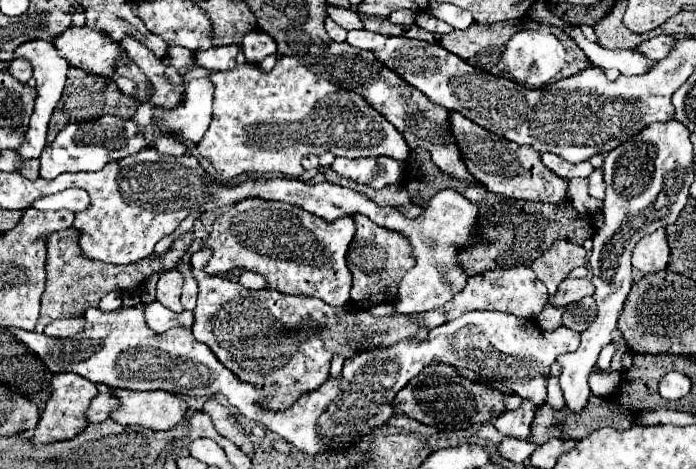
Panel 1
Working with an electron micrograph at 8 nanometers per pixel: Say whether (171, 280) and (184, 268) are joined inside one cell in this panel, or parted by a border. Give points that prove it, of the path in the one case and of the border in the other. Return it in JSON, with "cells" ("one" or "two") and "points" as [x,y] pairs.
{"cells":"two","points":[[177,268],[178,271],[180,271],[180,273],[182,274],[183,279],[183,291],[181,294],[181,302],[185,309]]}

